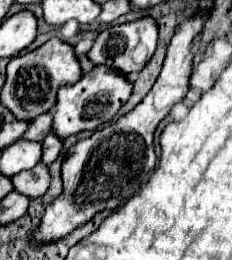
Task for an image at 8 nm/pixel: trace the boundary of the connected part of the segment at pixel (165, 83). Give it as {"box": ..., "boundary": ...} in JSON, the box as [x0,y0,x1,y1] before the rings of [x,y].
{"box":[34,16,204,242],"boundary":[[[194,16],[176,30],[154,88],[132,112],[118,118],[114,124],[96,130],[90,138],[78,140],[68,150],[66,160],[62,164],[64,192],[48,206],[48,212],[44,212],[44,220],[34,236],[36,242],[50,242],[68,236],[78,226],[90,222],[96,212],[120,208],[148,182],[156,166],[154,130],[168,116],[172,106],[182,102],[188,92],[192,72],[190,42],[202,30],[202,24],[204,18]]]}

